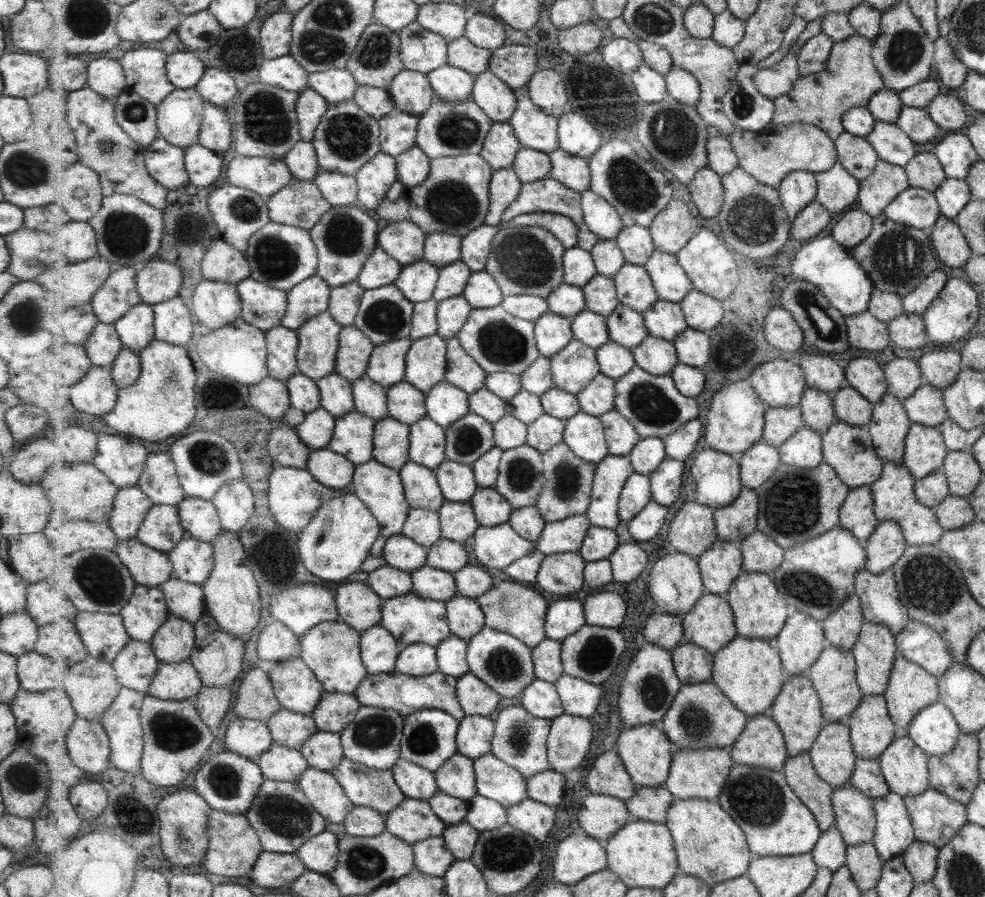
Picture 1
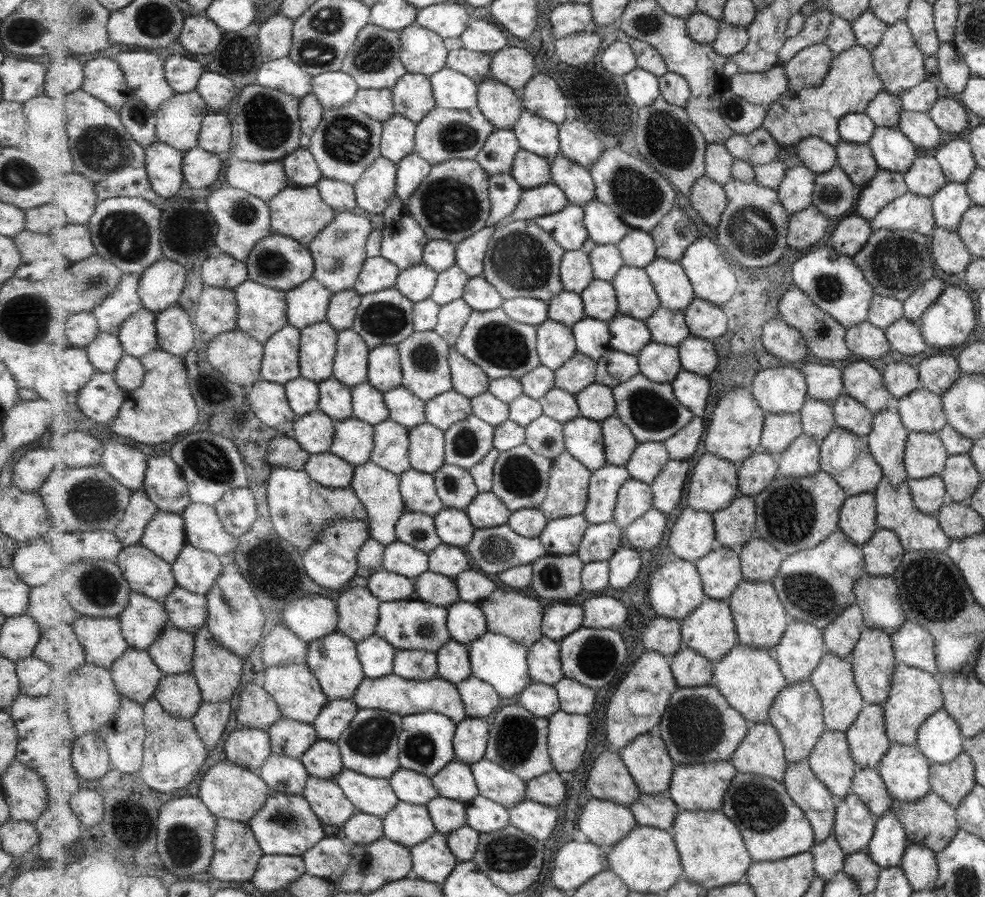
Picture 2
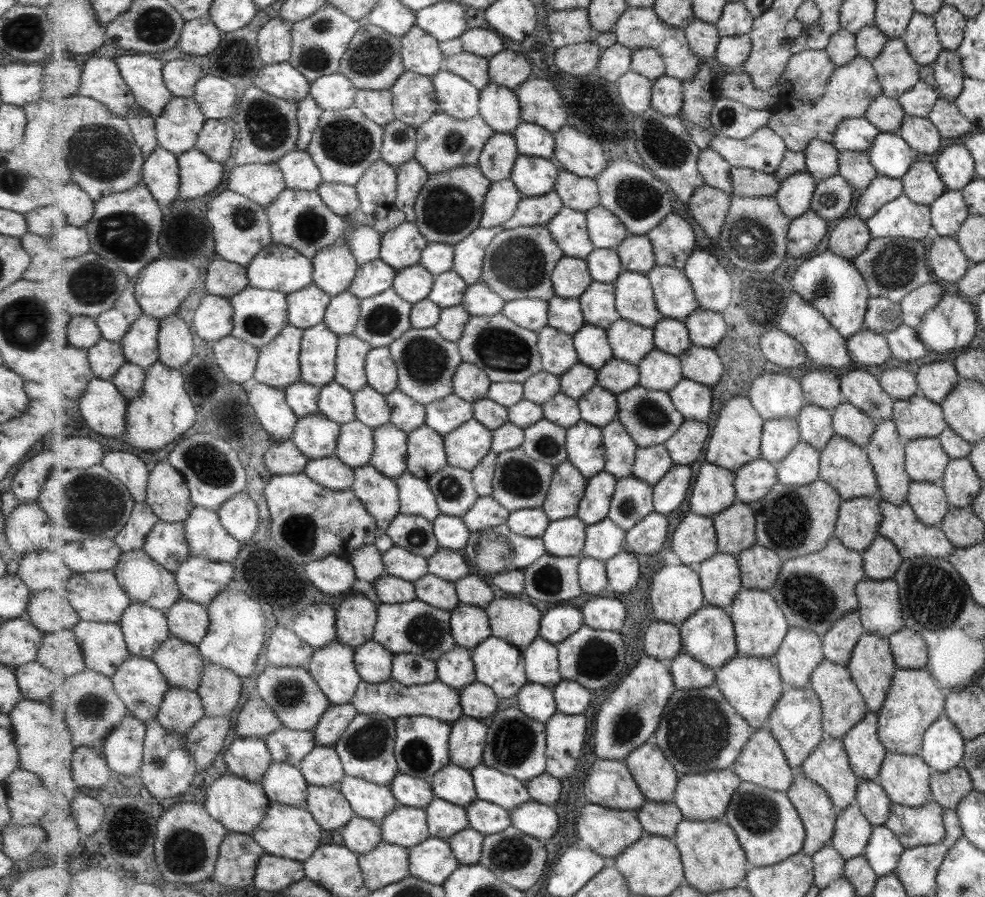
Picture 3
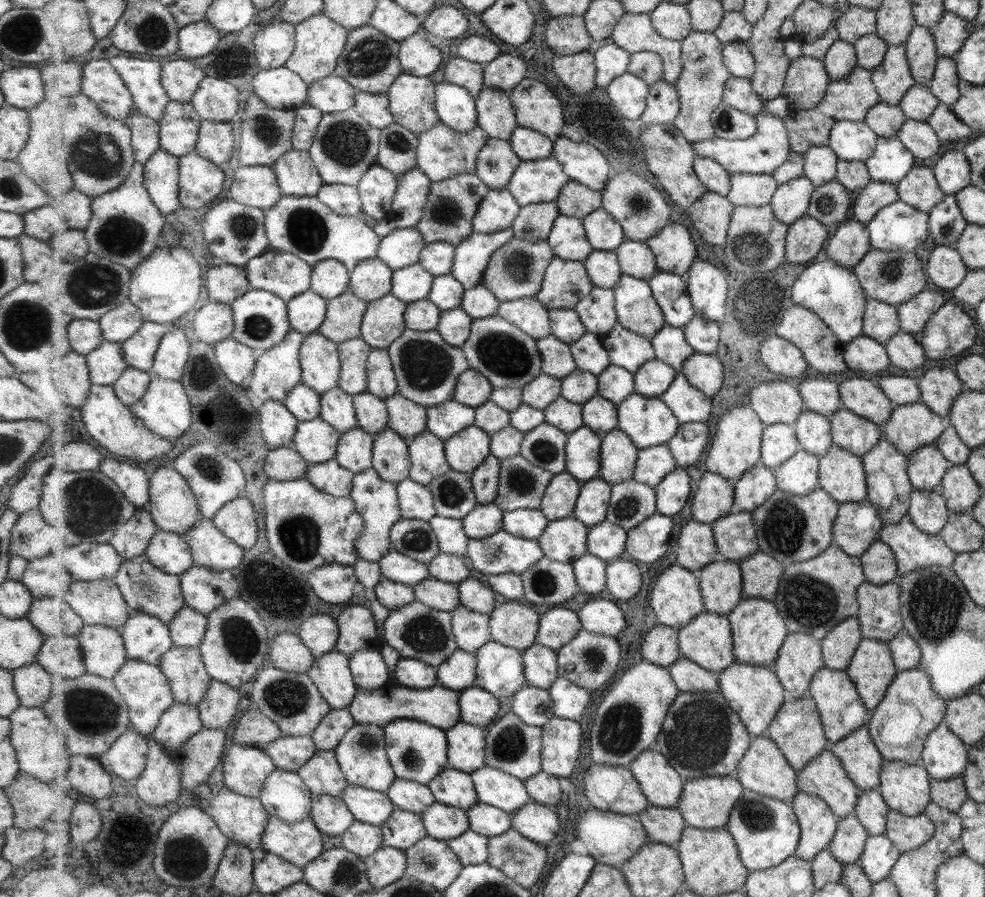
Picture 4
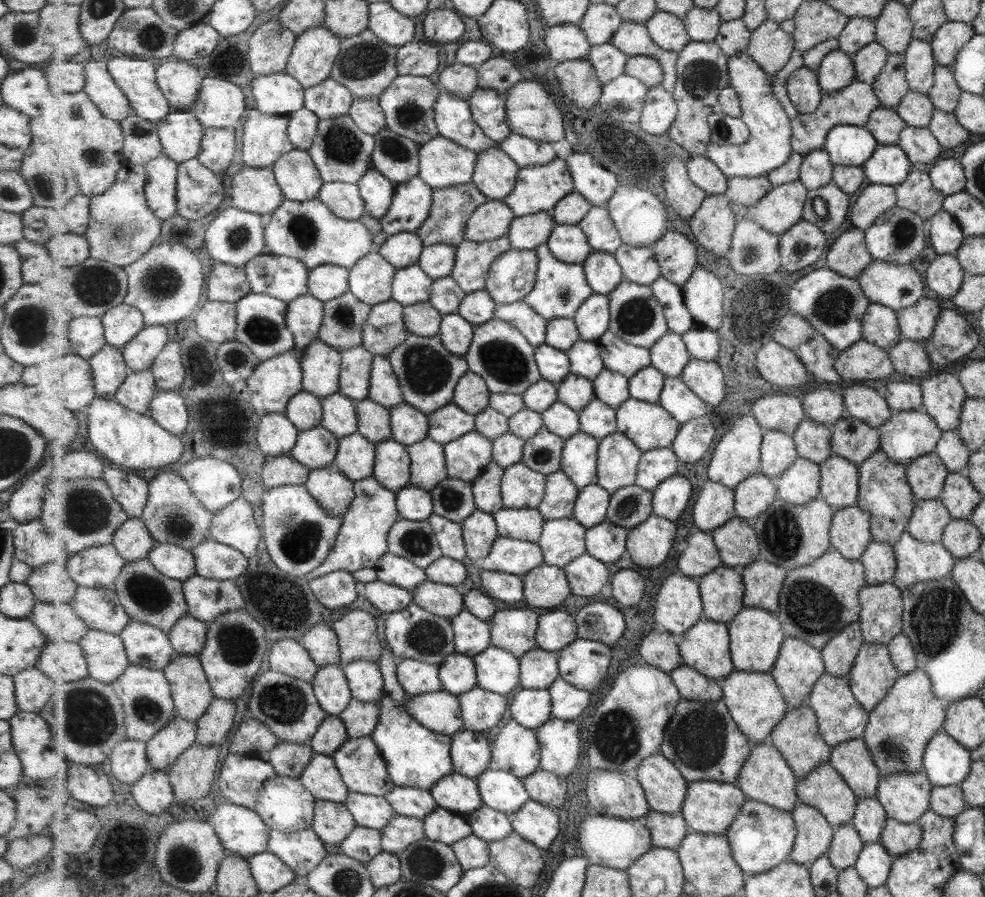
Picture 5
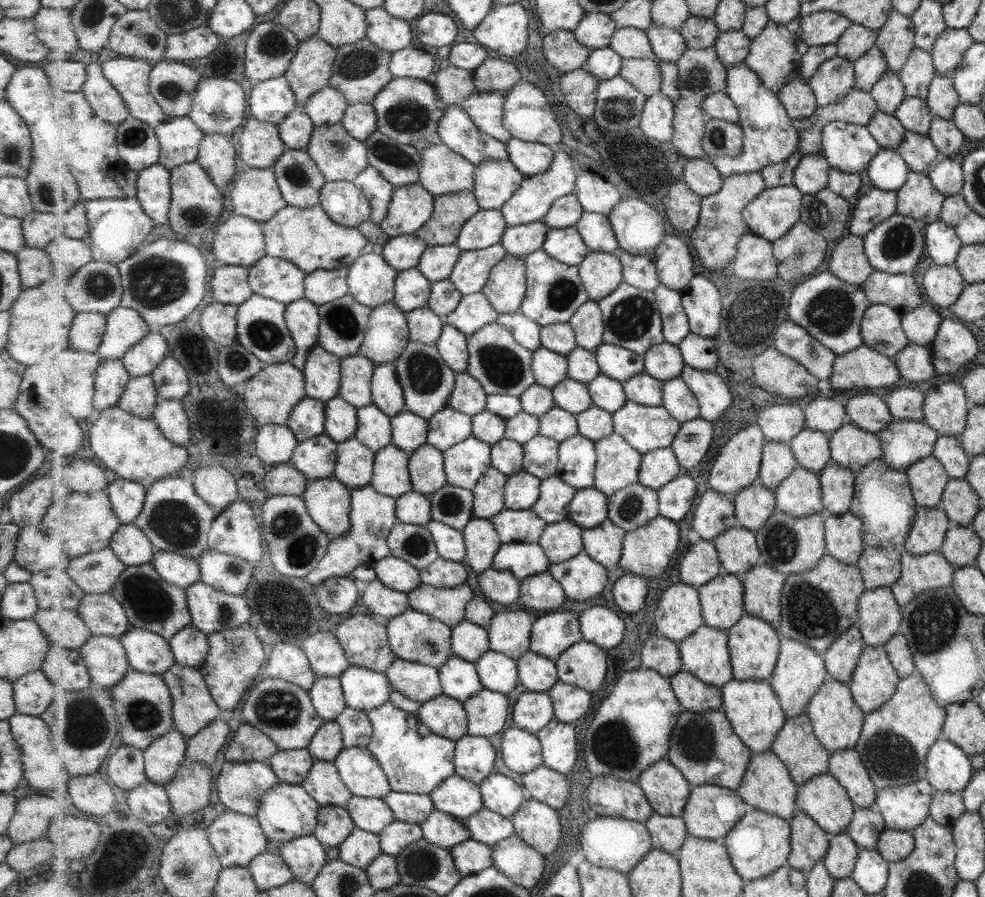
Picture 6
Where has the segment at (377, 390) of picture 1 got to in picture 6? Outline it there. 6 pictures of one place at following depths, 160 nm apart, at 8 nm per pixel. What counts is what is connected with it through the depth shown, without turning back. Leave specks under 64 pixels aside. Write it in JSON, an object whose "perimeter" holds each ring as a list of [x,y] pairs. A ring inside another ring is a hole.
{"perimeter":[[[374,403],[358,410],[358,424],[356,438],[371,450],[378,451],[392,444],[392,418]]]}

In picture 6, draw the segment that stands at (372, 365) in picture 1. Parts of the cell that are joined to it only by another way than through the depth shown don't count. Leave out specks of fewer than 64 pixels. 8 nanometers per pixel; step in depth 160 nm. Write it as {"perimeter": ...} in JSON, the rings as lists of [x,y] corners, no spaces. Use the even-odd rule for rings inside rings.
{"perimeter":[[[377,364],[372,378],[372,403],[393,418],[406,410],[404,388],[398,378],[396,364]]]}

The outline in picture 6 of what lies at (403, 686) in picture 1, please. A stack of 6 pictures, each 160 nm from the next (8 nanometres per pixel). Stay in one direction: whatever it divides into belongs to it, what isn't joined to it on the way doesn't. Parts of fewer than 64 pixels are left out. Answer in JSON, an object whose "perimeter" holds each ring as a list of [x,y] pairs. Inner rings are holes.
{"perimeter":[[[445,694],[422,703],[420,719],[435,733],[458,741],[468,734],[464,702]],[[348,706],[336,721],[344,733],[344,748],[365,746],[371,742],[374,731],[368,711],[357,710]]]}

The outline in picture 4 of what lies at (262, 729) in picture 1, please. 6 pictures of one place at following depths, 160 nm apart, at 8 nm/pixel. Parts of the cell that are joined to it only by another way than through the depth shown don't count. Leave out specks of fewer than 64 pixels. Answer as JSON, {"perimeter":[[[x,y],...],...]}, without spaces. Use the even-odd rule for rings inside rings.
{"perimeter":[[[234,744],[222,763],[225,785],[241,796],[259,797],[275,769],[266,749],[252,745]]]}

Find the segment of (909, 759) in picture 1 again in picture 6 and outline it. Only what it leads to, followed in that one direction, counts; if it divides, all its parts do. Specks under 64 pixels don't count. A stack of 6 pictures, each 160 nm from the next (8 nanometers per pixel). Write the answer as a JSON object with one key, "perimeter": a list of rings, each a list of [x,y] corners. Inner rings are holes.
{"perimeter":[[[917,780],[901,786],[876,788],[877,812],[883,816],[885,828],[891,830],[911,831],[928,817],[928,806],[933,788],[925,780]]]}

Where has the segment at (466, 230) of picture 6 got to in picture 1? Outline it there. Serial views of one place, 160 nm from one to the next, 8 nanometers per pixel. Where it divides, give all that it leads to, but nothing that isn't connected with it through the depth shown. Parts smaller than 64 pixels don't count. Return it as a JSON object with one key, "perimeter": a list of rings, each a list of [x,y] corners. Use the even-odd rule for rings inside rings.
{"perimeter":[[[512,166],[492,174],[492,182],[490,185],[490,211],[484,224],[497,226],[502,222],[504,212],[517,201],[517,197],[524,186],[524,182],[517,176],[517,171]]]}

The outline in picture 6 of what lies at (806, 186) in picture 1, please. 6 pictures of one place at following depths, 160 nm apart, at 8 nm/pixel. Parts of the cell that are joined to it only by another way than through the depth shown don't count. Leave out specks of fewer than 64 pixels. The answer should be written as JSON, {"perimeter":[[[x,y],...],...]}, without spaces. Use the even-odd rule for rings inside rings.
{"perimeter":[[[794,185],[766,189],[744,208],[744,219],[751,232],[774,242],[800,221],[803,201],[803,193]]]}

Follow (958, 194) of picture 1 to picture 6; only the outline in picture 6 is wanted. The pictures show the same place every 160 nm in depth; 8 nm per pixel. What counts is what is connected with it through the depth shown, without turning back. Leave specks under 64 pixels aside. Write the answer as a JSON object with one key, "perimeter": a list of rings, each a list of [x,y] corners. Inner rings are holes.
{"perimeter":[[[936,220],[924,225],[922,233],[927,256],[934,264],[937,266],[953,265],[958,250],[962,247],[954,230],[943,221]]]}

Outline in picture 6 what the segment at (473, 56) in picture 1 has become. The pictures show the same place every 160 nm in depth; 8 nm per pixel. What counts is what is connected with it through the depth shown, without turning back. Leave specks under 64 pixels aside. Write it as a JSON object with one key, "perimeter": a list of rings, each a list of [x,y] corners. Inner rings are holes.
{"perimeter":[[[450,65],[439,70],[432,79],[437,94],[449,105],[457,105],[477,92],[473,70]]]}

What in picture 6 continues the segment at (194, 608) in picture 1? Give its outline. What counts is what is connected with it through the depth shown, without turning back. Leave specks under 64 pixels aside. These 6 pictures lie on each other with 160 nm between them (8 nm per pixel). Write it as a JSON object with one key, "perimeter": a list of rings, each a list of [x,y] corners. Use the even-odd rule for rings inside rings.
{"perimeter":[[[191,624],[171,638],[169,644],[177,663],[198,668],[208,658],[210,636]]]}

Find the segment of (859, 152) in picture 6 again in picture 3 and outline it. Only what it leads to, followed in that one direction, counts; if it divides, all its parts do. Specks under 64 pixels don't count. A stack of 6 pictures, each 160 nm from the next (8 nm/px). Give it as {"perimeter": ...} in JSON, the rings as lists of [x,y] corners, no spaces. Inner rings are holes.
{"perimeter":[[[864,116],[844,118],[836,129],[832,143],[839,151],[867,152],[875,140],[876,134],[879,133],[879,128],[873,126]]]}

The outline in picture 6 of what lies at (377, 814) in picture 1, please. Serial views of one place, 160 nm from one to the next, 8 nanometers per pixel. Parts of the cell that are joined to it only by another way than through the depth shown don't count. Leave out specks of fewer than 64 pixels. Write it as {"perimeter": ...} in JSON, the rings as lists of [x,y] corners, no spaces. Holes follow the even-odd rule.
{"perimeter":[[[356,827],[351,836],[348,836],[338,847],[341,859],[365,870],[381,853],[380,835],[359,827]]]}

